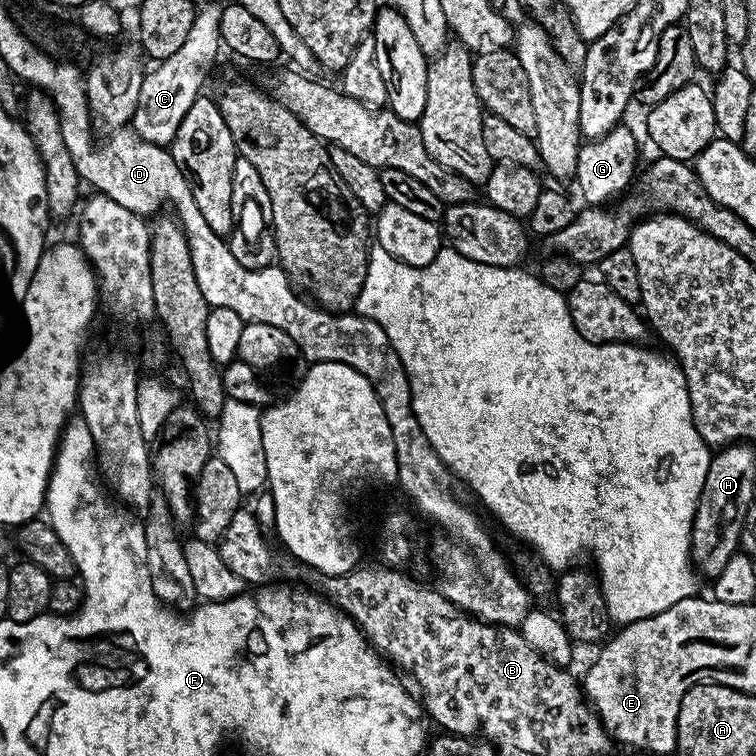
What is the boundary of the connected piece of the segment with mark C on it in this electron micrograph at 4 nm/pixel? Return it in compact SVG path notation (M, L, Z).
M200 4L196 10L194 26L190 26L190 35L186 42L170 58L159 61L155 66L149 67L142 78L142 91L138 94L138 106L132 115L131 128L141 138L151 144L161 146L171 145L178 134L178 126L190 114L190 106L205 91L204 79L216 60L216 55L222 52L220 38L220 10L221 5Z

